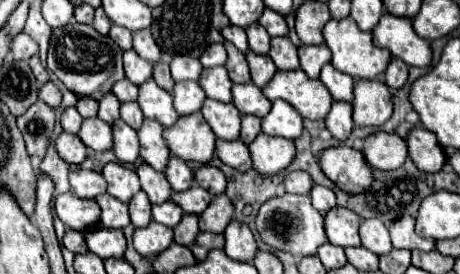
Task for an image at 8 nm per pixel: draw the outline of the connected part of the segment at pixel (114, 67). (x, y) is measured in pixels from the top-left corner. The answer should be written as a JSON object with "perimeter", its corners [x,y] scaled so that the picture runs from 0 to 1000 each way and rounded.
{"perimeter":[[[170,80],[113,109],[100,241],[126,277],[126,292],[152,336],[161,336],[170,350],[191,350],[204,365],[217,365],[217,350],[226,350],[226,336],[239,336],[239,321],[252,292],[270,285],[265,182],[252,175],[252,153],[235,131],[213,124],[200,95],[170,88]]]}

